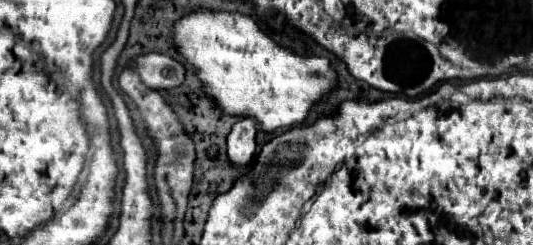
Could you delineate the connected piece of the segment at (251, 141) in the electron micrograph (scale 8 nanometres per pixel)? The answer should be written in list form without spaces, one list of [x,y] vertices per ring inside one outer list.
[[[241,118],[235,122],[231,134],[227,136],[227,156],[235,168],[247,168],[255,154],[255,122]]]

